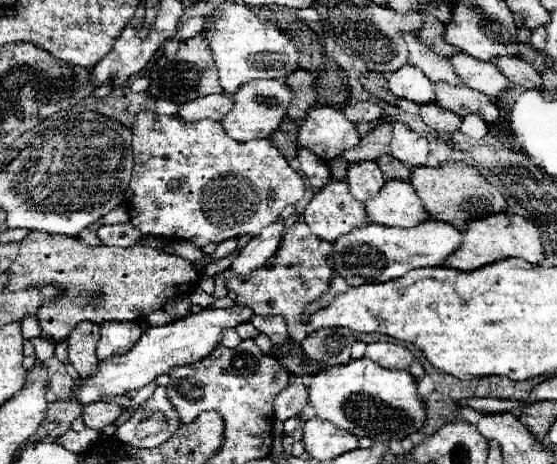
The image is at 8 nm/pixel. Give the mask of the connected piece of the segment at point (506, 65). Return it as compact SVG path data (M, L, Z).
M495 57L493 65L497 65L503 71L503 75L513 83L541 87L539 71L531 63L523 61L521 57Z

